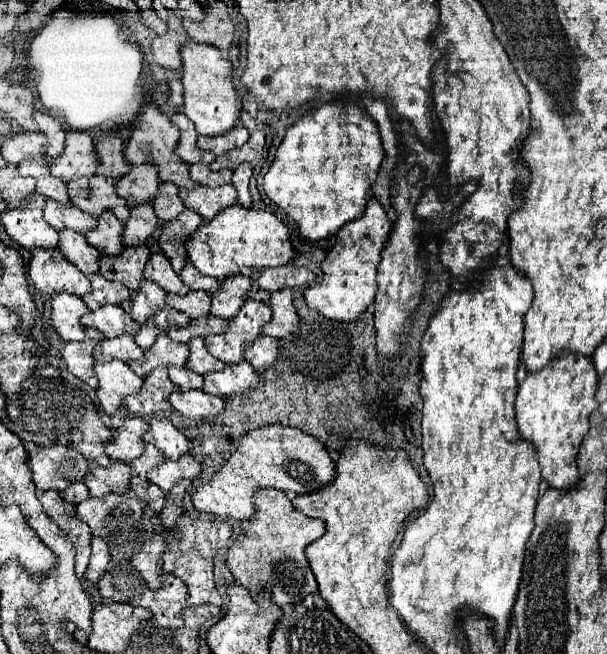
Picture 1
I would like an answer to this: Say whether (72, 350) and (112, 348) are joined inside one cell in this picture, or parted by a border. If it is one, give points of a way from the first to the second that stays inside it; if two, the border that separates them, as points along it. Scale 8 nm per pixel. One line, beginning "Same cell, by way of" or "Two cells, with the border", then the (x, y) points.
Two cells, with the border (94, 362), (93, 351), (95, 350), (95, 347), (104, 338)

